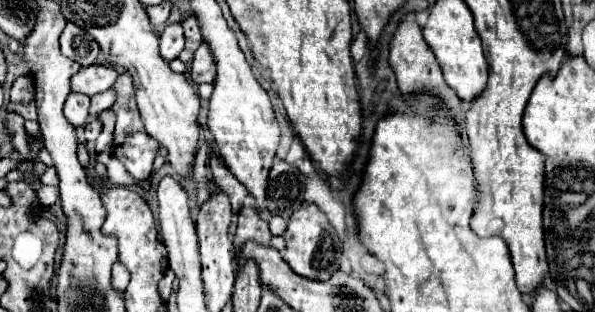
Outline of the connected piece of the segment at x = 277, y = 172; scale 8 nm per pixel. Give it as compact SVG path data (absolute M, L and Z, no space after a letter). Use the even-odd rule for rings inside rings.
M276 159L268 175L266 207L272 215L288 217L302 205L306 189L306 177L290 163Z

